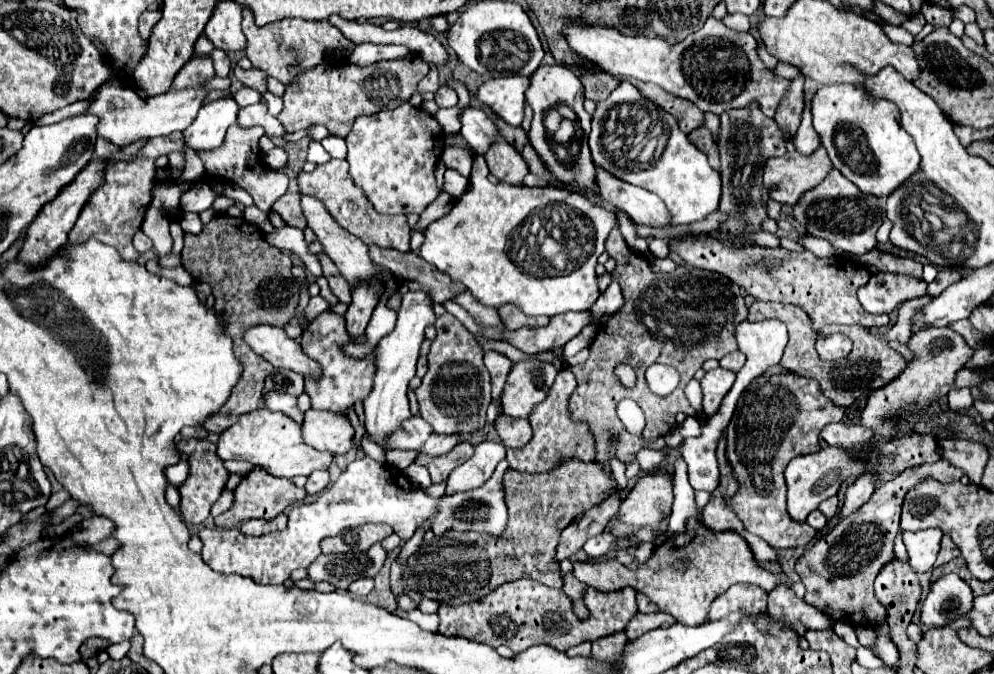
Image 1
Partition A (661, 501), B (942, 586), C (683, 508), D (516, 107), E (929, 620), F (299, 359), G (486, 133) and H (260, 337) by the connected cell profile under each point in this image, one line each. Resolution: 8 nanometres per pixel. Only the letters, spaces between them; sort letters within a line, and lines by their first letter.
A
B E
C
D
F H
G

